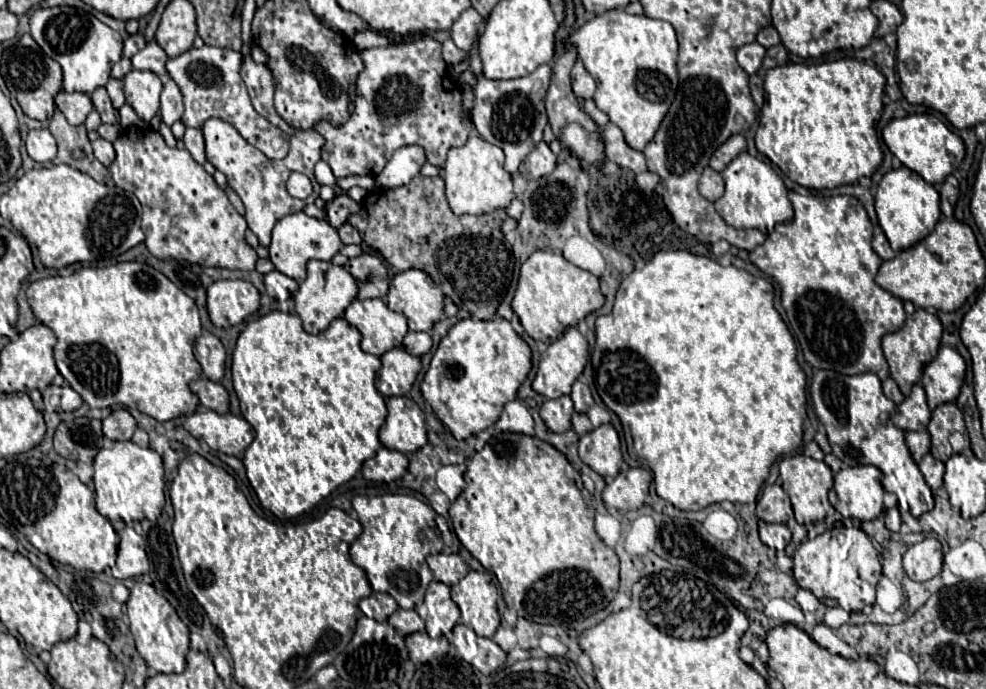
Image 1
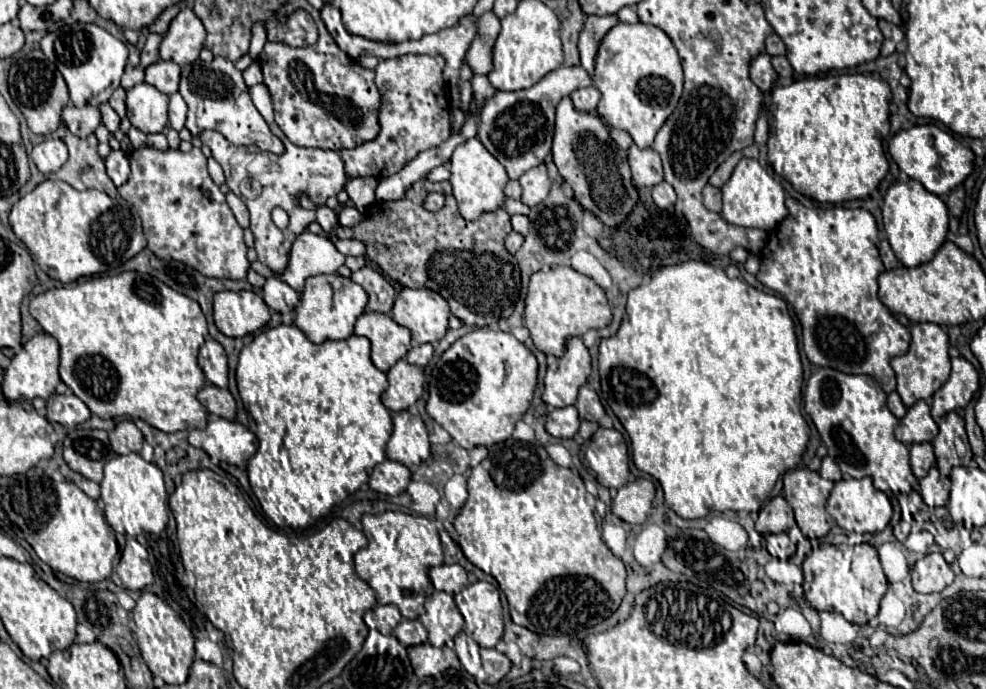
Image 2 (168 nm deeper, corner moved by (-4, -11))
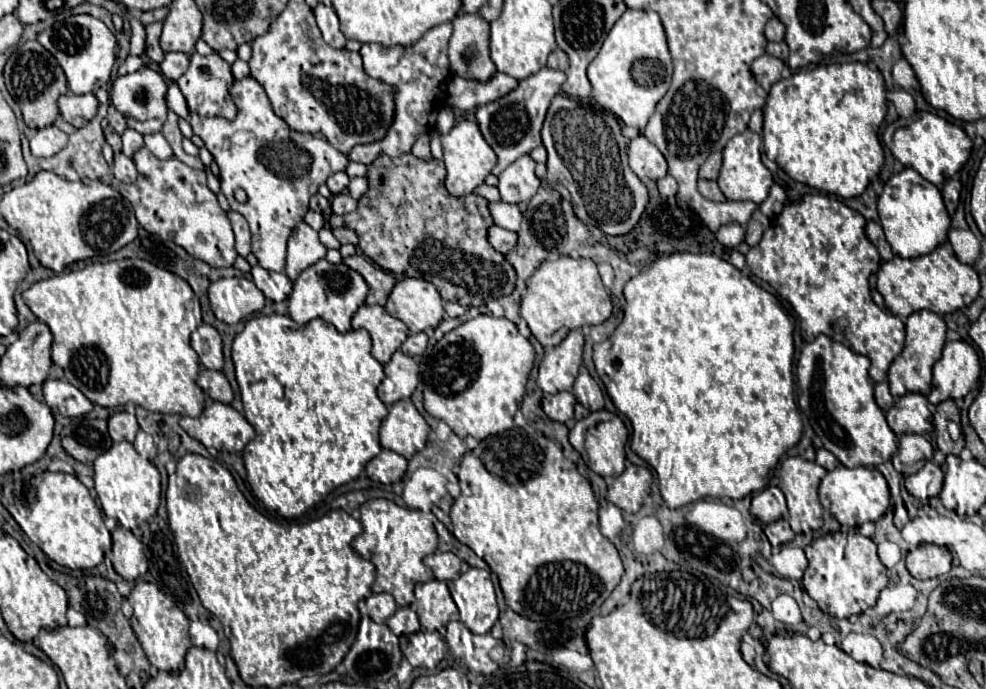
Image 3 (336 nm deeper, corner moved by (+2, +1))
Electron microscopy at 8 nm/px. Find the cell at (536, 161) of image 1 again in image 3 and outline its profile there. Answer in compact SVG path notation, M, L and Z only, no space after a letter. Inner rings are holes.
M525 154L511 166L507 166L501 176L499 176L499 192L503 202L509 204L519 204L519 202L529 202L533 194L537 194L541 182L535 174L535 160Z

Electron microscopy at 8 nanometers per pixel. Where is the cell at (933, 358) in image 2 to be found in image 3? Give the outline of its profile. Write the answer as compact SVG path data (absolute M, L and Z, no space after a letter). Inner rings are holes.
M919 310L913 312L907 320L907 338L905 338L905 346L903 352L891 362L889 366L889 376L887 382L891 386L891 394L895 398L901 398L909 392L919 392L919 394L929 394L931 390L931 376L933 376L933 364L941 358L941 350L945 344L945 332L947 326L943 322L943 318L931 310Z

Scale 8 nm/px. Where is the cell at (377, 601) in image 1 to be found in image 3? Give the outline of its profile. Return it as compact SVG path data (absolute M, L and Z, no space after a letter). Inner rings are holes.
M371 594L369 598L363 599L358 603L358 609L361 616L368 616L373 618L375 622L383 624L397 610L397 604L395 604L391 594Z

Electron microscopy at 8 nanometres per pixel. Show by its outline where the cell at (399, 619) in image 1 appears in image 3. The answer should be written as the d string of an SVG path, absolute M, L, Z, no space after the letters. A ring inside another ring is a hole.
M397 608L397 612L387 620L387 626L397 636L408 636L421 629L417 613L411 608Z

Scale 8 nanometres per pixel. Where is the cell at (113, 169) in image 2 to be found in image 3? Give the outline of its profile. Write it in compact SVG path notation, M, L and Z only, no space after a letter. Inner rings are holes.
M117 152L113 158L113 174L121 182L133 182L133 178L137 178L137 170L135 170L131 158L125 156L123 152Z

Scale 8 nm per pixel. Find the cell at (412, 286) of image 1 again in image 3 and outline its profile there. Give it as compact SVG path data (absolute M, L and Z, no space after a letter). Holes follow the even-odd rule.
M403 278L397 282L385 308L391 316L403 320L413 334L435 328L445 314L437 288L419 278Z

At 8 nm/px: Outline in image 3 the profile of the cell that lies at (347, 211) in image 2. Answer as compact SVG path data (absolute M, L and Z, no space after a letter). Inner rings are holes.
M347 192L331 196L331 208L335 214L349 214L357 208L357 200L353 200Z

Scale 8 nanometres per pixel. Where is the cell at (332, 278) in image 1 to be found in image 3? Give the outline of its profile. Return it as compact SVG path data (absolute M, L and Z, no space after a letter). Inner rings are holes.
M319 260L315 266L305 270L293 284L295 290L288 298L288 315L297 324L307 324L313 318L323 318L331 322L339 332L347 332L351 328L351 318L355 310L365 302L365 294L369 290L367 282L355 270L341 264L329 264L327 260Z

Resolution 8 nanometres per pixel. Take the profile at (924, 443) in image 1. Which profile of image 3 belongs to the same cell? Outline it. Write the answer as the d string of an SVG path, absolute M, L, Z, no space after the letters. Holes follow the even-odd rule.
M903 434L899 438L897 458L899 458L903 468L915 470L915 468L923 466L927 460L931 460L931 456L933 456L933 448L931 448L931 444L925 436L921 436L921 434Z

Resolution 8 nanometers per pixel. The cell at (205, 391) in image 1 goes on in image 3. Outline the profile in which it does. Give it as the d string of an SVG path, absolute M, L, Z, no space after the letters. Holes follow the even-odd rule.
M201 370L199 378L197 378L197 386L213 400L223 402L223 404L231 404L233 400L233 390L231 384L227 382L227 378L223 376L223 372L217 370Z

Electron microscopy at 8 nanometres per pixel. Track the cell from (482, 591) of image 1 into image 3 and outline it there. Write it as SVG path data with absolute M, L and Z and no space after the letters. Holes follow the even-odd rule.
M469 568L447 585L458 608L459 620L473 634L487 634L499 618L491 574L481 568Z

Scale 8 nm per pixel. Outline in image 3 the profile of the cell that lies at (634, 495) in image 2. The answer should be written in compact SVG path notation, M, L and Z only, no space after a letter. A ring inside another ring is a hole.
M629 466L621 476L615 478L607 492L607 500L625 512L639 512L645 494L651 488L651 472L645 466Z

